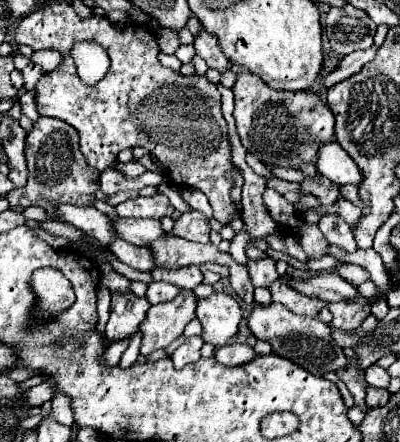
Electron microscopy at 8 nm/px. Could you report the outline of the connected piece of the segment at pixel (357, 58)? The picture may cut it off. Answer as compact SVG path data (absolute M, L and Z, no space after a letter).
M374 44L374 46L368 48L368 50L358 50L358 52L352 52L352 54L344 56L342 62L338 64L338 68L324 78L324 86L330 88L330 86L334 86L334 84L338 84L338 82L342 82L342 80L346 80L346 78L350 78L350 76L352 76L354 72L358 72L364 64L368 64L370 60L374 60L376 50L378 50L378 46Z

